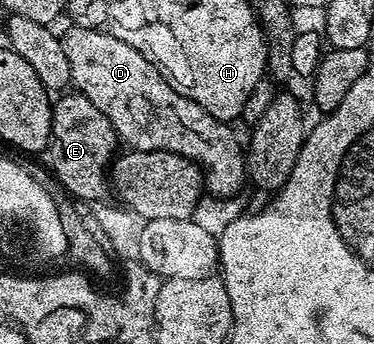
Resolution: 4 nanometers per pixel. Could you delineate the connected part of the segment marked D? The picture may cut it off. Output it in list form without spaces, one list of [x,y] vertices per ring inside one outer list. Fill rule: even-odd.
[[[72,27],[69,30],[68,34],[63,34],[62,42],[65,59],[69,63],[71,84],[86,99],[90,99],[90,103],[94,103],[94,107],[98,107],[106,119],[110,119],[117,138],[123,144],[125,141],[129,150],[181,153],[207,170],[206,189],[213,197],[228,199],[231,193],[239,191],[240,184],[246,181],[246,157],[241,142],[240,145],[236,142],[235,135],[228,130],[231,128],[225,122],[211,117],[201,105],[184,96],[145,54],[130,47],[130,43],[122,43],[122,39],[114,39],[114,35],[100,33],[97,29]]]

